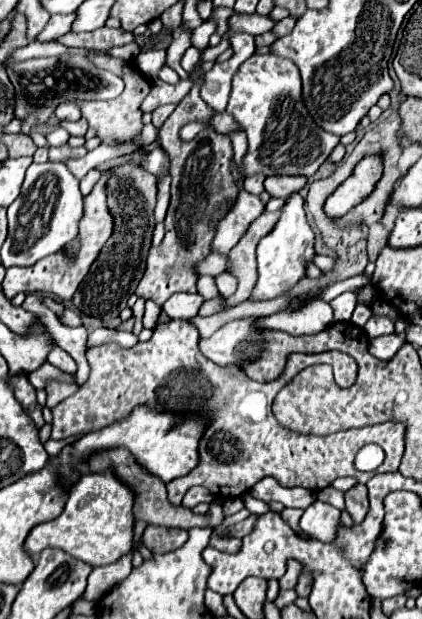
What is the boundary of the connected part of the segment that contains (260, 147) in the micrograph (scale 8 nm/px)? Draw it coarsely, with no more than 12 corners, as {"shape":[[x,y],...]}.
{"shape":[[252,54],[226,110],[246,174],[312,176],[338,136],[302,100],[294,62]]}

